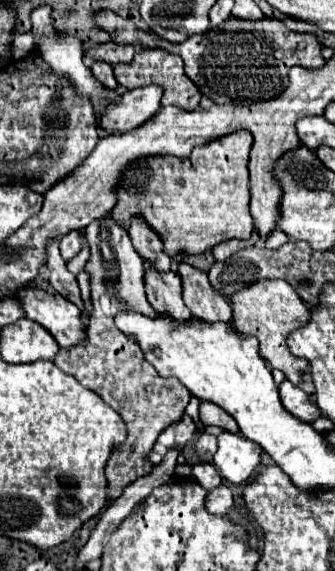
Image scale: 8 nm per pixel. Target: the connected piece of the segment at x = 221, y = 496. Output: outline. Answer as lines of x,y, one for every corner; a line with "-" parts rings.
225,483
219,484
217,488
207,492
207,500
205,500
207,512
211,512
215,516
227,516
233,506
232,491

